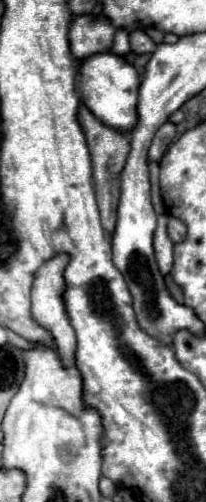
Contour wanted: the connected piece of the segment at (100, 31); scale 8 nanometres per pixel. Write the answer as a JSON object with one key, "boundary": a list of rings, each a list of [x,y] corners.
{"boundary":[[[77,16],[69,30],[69,44],[75,62],[81,64],[85,58],[93,54],[109,52],[113,36],[115,28],[105,18],[99,18],[95,22],[91,16]]]}

